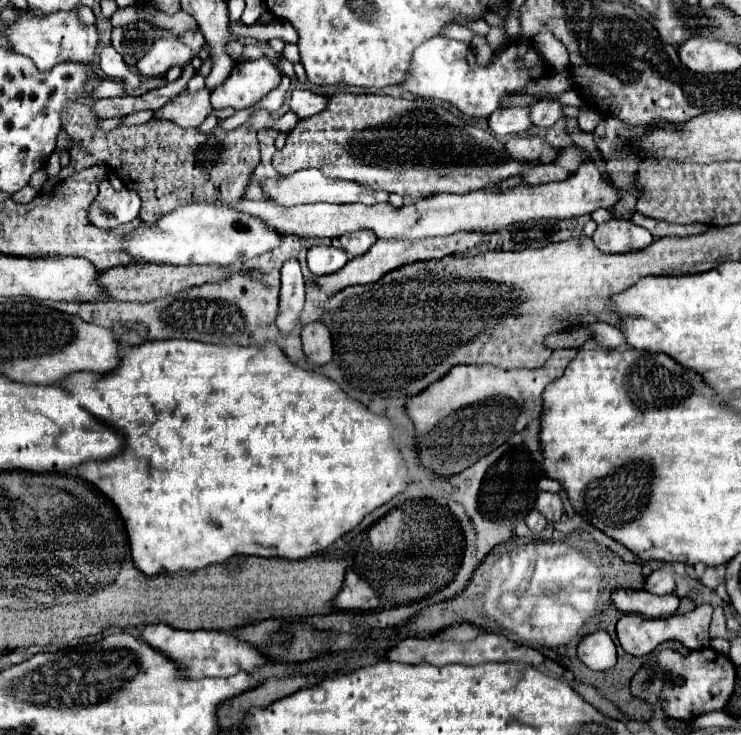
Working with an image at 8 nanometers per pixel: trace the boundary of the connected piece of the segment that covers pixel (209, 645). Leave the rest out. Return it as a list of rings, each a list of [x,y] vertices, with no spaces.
[[[159,623],[159,625],[145,625],[141,637],[155,649],[167,653],[167,657],[183,665],[187,677],[229,677],[239,671],[251,671],[255,665],[265,663],[263,655],[257,649],[253,649],[247,643],[243,645],[243,641],[237,641],[229,633],[221,631],[181,631]]]

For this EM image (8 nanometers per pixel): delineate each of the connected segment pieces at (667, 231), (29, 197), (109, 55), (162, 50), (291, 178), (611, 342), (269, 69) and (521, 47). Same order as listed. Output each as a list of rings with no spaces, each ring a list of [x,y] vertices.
[[[633,213],[631,221],[633,221],[633,219],[635,219],[635,225],[641,225],[641,227],[649,229],[649,231],[653,233],[653,237],[667,237],[667,235],[679,235],[679,237],[685,237],[685,235],[697,235],[697,233],[703,233],[703,231],[709,229],[707,225],[701,225],[701,223],[673,225],[673,223],[667,223],[667,221],[657,221],[657,219],[643,217],[641,213]]]
[[[27,185],[27,187],[23,187],[23,189],[12,194],[11,198],[18,203],[31,203],[37,193],[39,193],[37,189],[33,189],[31,185]]]
[[[101,45],[99,57],[101,57],[101,69],[105,71],[105,75],[115,75],[121,81],[125,81],[127,85],[131,85],[133,89],[139,87],[139,83],[141,83],[139,81],[139,75],[135,75],[135,73],[131,73],[127,69],[123,57],[111,45]]]
[[[145,19],[145,21],[155,29],[155,41],[153,41],[153,47],[149,49],[149,53],[137,61],[137,71],[141,75],[161,77],[175,65],[185,67],[187,63],[191,63],[193,51],[185,43],[179,41],[177,33],[155,25],[151,19]]]
[[[305,169],[297,171],[285,177],[273,177],[273,179],[263,179],[263,189],[269,199],[277,201],[279,205],[293,207],[301,203],[363,203],[363,205],[377,205],[377,203],[387,203],[389,193],[387,191],[375,191],[365,185],[359,185],[355,181],[331,181],[325,177],[319,169]]]
[[[597,323],[597,325],[589,325],[593,339],[597,341],[597,345],[601,347],[611,347],[611,349],[621,349],[625,347],[625,335],[621,329],[605,325],[605,323]]]
[[[269,57],[237,61],[225,83],[211,91],[211,105],[213,109],[247,109],[279,87],[281,77],[281,71]]]
[[[433,37],[413,51],[409,71],[399,85],[413,95],[447,101],[455,105],[467,119],[487,119],[495,109],[501,107],[505,97],[523,95],[523,89],[531,81],[543,77],[543,71],[547,71],[547,63],[531,45],[531,41],[523,37],[511,41],[503,51],[495,51],[487,65],[477,63],[471,45],[457,39]]]

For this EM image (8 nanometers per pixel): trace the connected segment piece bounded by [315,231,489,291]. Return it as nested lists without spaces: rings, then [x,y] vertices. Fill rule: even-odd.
[[[459,231],[455,235],[447,235],[447,237],[425,237],[425,239],[419,239],[419,241],[391,241],[391,239],[377,239],[377,243],[365,253],[365,255],[359,255],[359,257],[353,257],[349,261],[349,265],[345,265],[339,273],[335,275],[327,275],[327,277],[317,277],[317,285],[323,287],[325,291],[341,291],[345,287],[351,287],[351,285],[365,285],[365,283],[375,283],[377,279],[381,279],[385,273],[397,269],[397,267],[403,267],[407,263],[415,263],[415,261],[429,261],[429,259],[443,259],[447,255],[455,255],[455,253],[467,253],[471,251],[473,247],[477,247],[483,237],[487,237],[489,233],[477,233],[477,231],[471,231],[471,233],[465,233],[465,231]]]

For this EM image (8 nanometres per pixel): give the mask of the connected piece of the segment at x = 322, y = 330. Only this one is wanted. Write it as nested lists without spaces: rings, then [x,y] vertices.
[[[321,321],[305,325],[301,331],[301,339],[303,339],[303,351],[311,361],[315,361],[317,365],[331,361],[333,345],[331,345],[331,333],[327,333],[327,325],[323,325]]]

